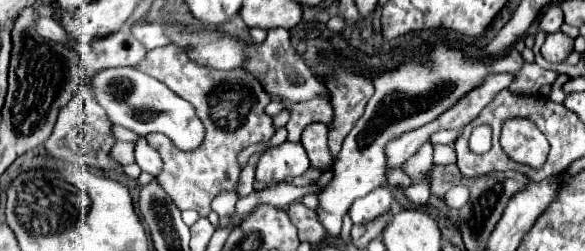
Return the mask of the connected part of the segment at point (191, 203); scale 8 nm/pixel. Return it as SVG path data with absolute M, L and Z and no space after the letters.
M173 45L149 51L147 57L137 65L137 69L159 79L173 93L189 101L205 127L205 139L201 147L193 151L181 151L173 147L173 141L161 133L149 133L145 139L153 149L159 151L163 159L163 171L157 175L157 183L161 185L161 189L165 189L165 193L181 211L195 209L201 217L207 217L211 211L211 201L221 191L237 191L241 175L241 167L237 163L239 153L249 145L265 143L275 135L273 119L263 111L271 97L247 71L235 69L223 73L199 67L187 57L183 49Z

